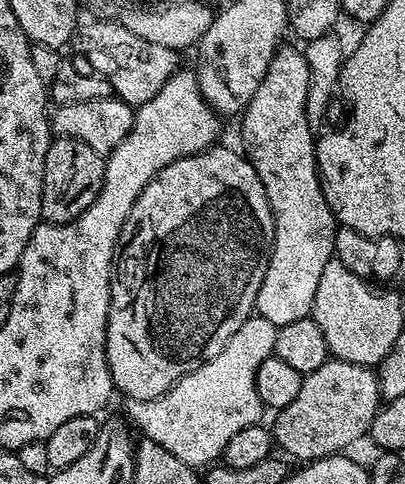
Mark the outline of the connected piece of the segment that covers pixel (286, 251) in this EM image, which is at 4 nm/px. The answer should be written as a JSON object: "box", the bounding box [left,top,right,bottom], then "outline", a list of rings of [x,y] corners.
{"box":[241,45,338,328],"outline":[[[281,45],[274,53],[273,60],[267,65],[266,75],[259,81],[259,87],[255,89],[254,96],[244,107],[241,120],[241,143],[243,154],[248,159],[249,164],[255,169],[255,173],[259,173],[259,181],[263,181],[263,189],[267,193],[267,201],[271,205],[271,213],[273,214],[273,248],[269,254],[269,264],[267,265],[267,273],[263,277],[263,285],[259,285],[259,293],[257,294],[256,314],[267,317],[267,321],[271,321],[277,328],[283,325],[291,325],[291,321],[299,321],[312,316],[313,302],[315,301],[315,289],[319,285],[319,276],[323,273],[323,265],[327,265],[327,261],[334,258],[333,246],[335,245],[335,233],[338,229],[338,222],[333,218],[331,209],[327,205],[327,201],[323,197],[323,189],[321,188],[321,178],[317,175],[317,148],[315,146],[315,129],[307,121],[307,89],[309,88],[309,66],[305,60],[304,54],[300,50],[297,51],[293,47]]]}

